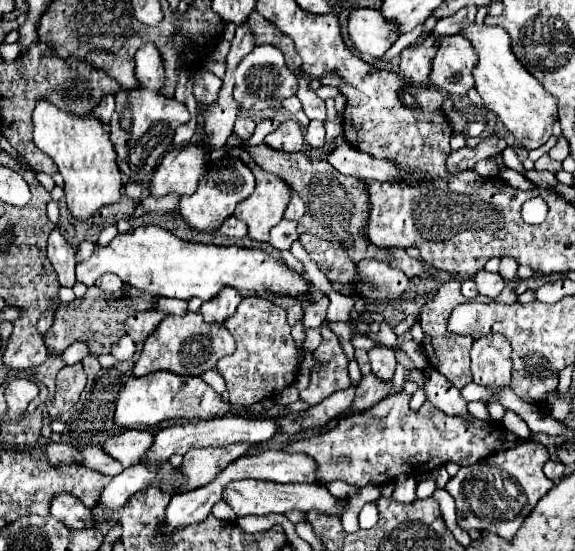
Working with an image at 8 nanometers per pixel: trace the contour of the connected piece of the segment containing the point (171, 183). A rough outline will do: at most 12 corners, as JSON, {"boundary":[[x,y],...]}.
{"boundary":[[200,145],[172,149],[150,181],[150,195],[196,191],[210,153]]}

